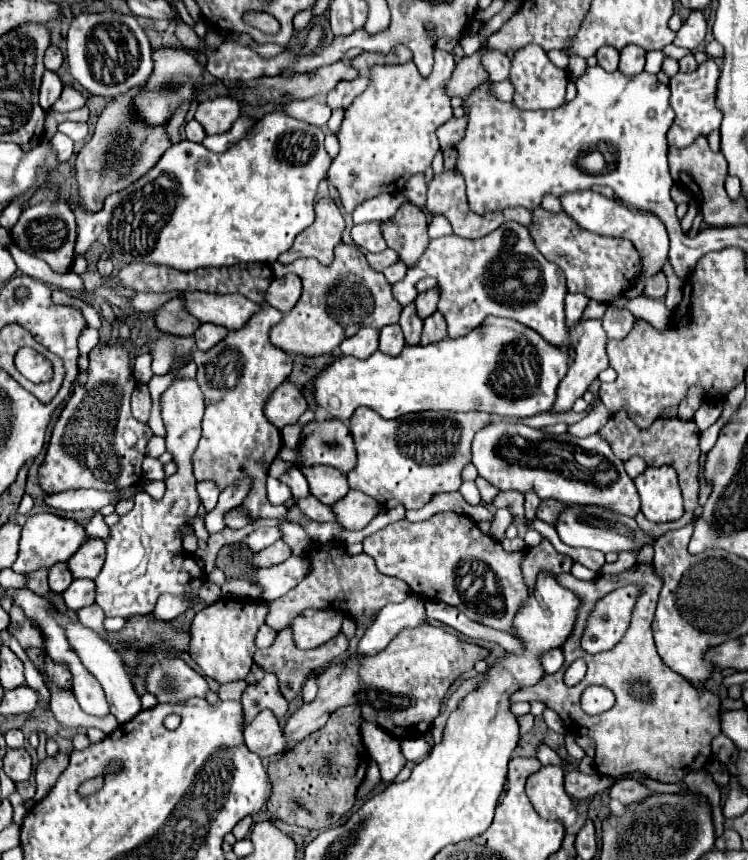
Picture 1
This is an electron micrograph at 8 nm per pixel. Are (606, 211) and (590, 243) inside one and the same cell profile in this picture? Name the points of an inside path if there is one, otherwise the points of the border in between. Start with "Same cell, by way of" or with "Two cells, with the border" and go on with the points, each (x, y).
Two cells, with the border (564, 211), (581, 228), (593, 234), (629, 240), (635, 246), (640, 256), (640, 270), (633, 285), (627, 288), (624, 294)

